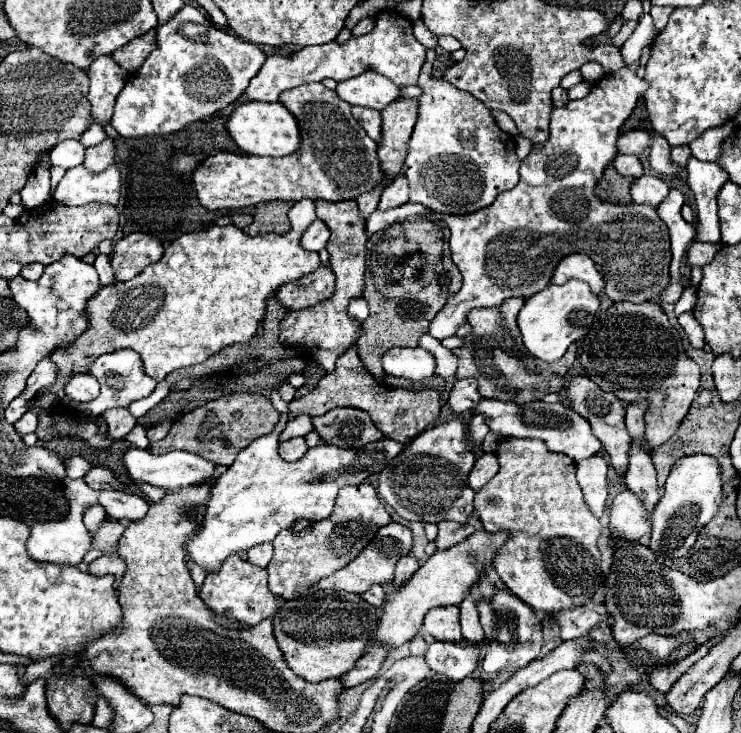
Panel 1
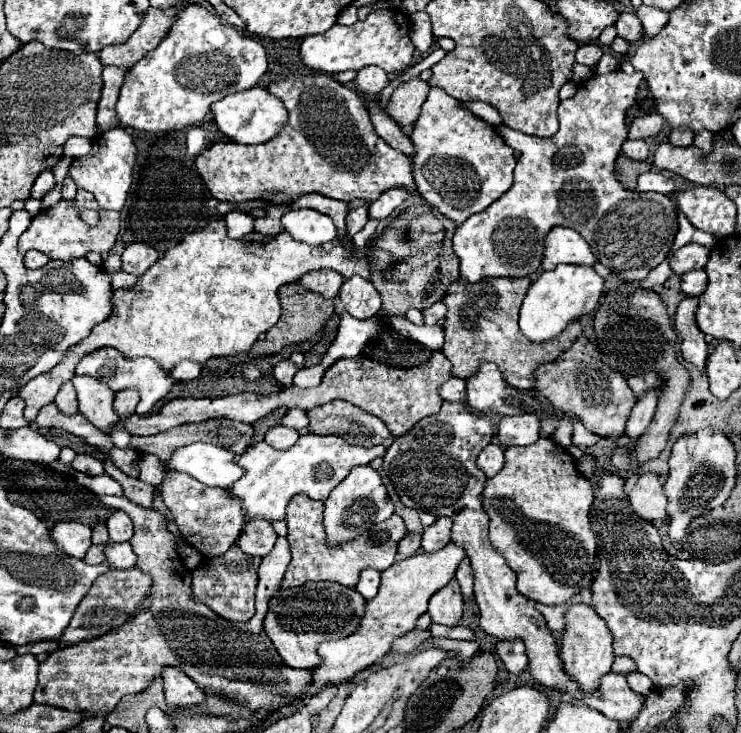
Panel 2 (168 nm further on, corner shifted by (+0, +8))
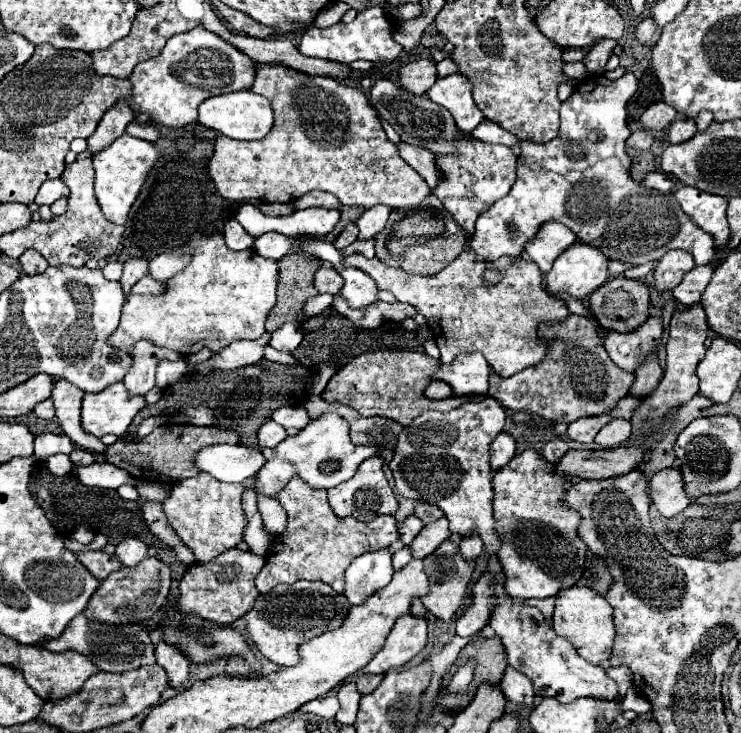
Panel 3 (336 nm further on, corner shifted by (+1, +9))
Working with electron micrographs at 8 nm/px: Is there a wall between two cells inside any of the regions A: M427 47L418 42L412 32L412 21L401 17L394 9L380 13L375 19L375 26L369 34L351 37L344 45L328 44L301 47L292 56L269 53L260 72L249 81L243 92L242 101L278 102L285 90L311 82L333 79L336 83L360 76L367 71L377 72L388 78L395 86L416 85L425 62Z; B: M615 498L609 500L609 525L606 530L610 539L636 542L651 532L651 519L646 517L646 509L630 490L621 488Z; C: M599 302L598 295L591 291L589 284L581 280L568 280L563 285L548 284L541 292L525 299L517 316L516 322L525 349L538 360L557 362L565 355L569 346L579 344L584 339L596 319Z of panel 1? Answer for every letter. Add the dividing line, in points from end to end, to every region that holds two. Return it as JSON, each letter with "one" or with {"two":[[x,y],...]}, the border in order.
{"A":"one","B":"one","C":"one"}

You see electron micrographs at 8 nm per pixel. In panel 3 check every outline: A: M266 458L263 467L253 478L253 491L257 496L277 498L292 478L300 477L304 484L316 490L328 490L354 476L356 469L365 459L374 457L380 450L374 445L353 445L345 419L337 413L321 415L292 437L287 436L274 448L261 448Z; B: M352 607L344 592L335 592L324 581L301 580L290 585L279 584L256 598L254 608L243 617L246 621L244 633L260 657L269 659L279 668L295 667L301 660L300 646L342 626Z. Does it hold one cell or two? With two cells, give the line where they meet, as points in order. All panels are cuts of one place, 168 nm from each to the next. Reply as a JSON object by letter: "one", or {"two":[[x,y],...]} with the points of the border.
{"A":"one","B":"one"}

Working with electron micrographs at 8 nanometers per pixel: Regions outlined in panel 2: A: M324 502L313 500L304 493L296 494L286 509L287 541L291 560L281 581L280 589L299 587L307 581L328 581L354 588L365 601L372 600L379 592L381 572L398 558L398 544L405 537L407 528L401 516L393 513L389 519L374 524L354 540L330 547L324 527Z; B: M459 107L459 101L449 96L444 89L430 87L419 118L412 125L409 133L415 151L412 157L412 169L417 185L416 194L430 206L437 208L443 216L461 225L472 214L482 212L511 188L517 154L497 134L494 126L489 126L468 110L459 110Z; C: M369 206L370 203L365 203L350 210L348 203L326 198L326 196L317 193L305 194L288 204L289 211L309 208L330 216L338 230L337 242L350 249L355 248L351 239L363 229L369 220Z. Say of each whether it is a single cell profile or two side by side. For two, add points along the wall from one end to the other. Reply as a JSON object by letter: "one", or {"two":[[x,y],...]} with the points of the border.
{"A":{"two":[[380,572],[373,567],[366,567],[358,575],[354,587]]},"B":"one","C":{"two":[[350,210],[345,217],[346,235],[350,239]]}}

